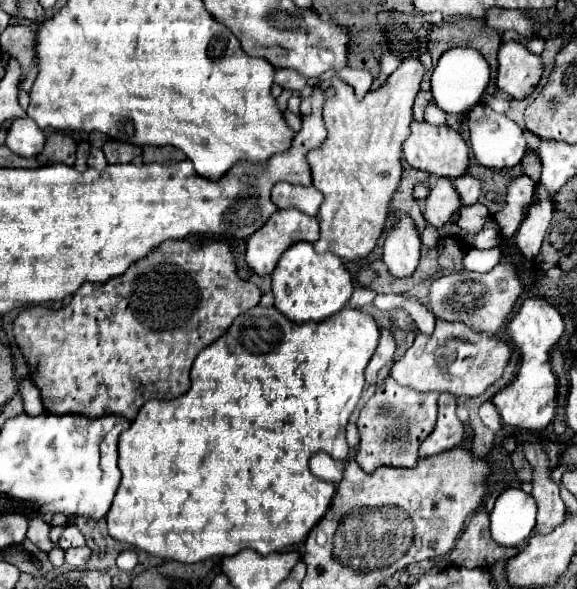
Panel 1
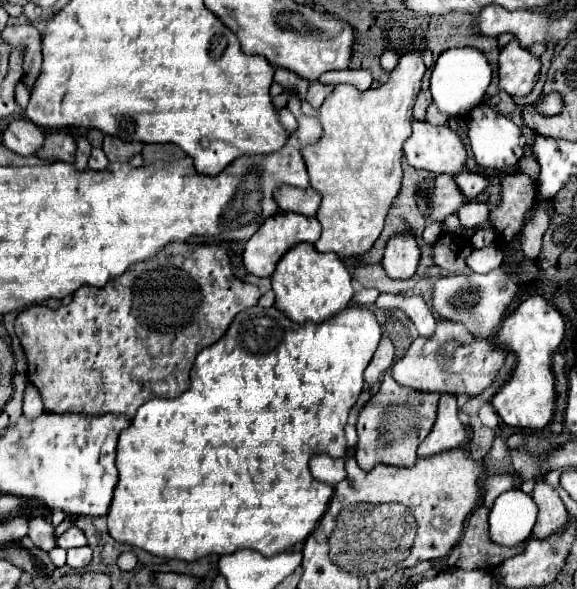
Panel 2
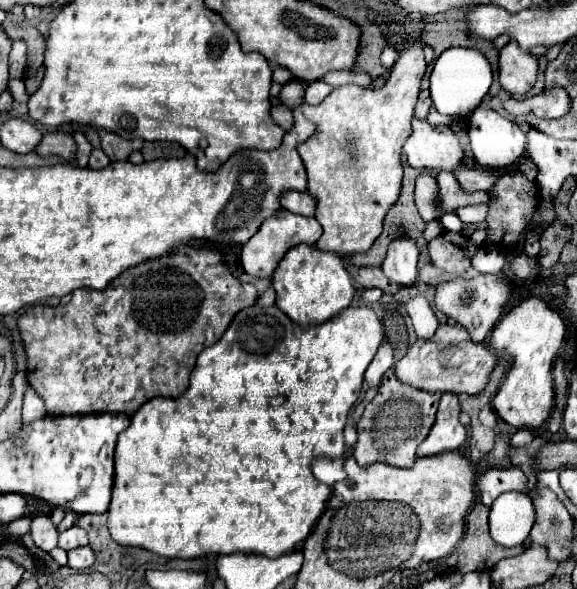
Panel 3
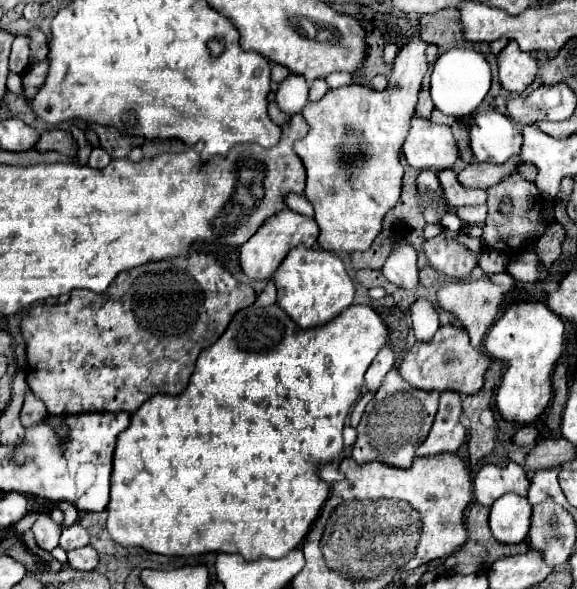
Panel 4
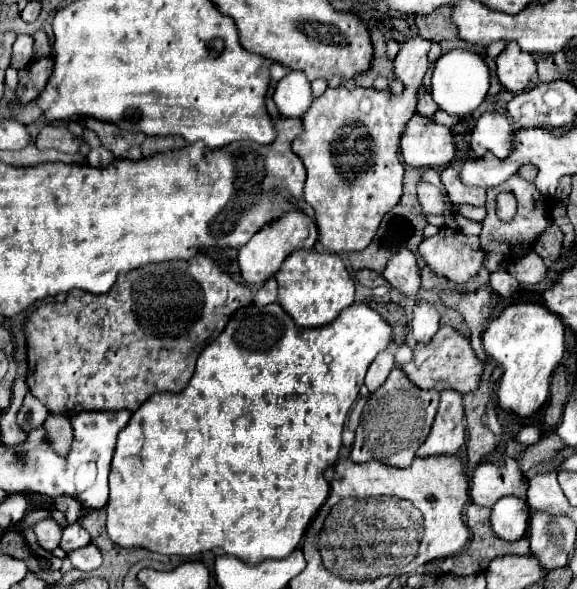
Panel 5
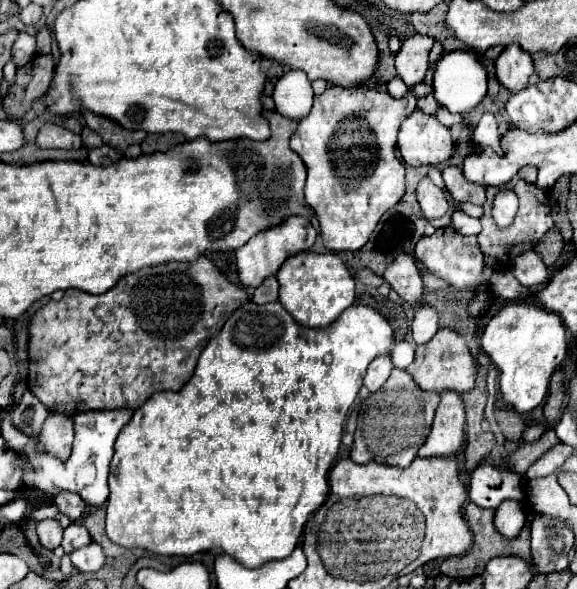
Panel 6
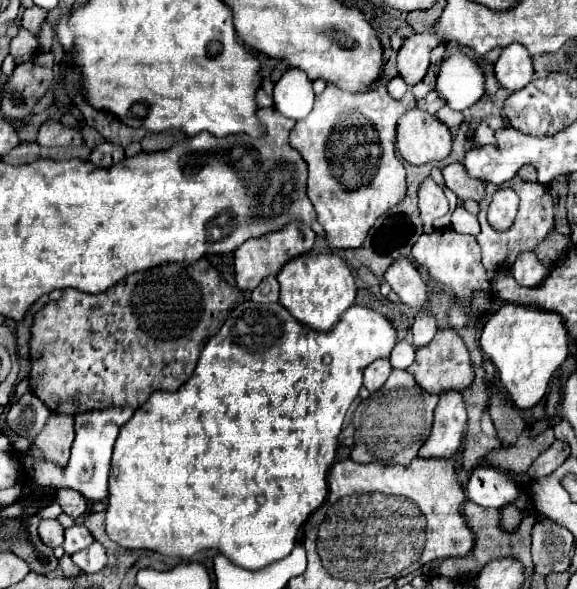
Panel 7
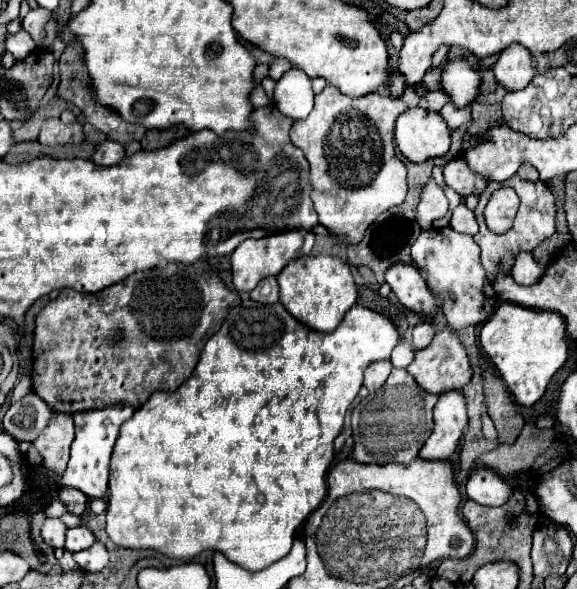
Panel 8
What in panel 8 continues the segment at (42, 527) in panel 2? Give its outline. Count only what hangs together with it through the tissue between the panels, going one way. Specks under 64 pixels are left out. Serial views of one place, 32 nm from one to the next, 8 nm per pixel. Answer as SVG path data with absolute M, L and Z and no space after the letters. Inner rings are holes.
M46 518L42 526L42 538L52 548L64 548L64 536L66 536L66 524L60 518Z

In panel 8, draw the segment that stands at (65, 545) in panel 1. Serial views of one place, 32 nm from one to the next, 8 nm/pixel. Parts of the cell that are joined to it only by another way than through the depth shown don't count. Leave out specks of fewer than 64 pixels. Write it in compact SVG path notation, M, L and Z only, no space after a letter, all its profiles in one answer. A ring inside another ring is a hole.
M76 526L66 532L66 546L64 548L70 552L80 552L80 550L92 546L94 542L96 542L96 536L88 526Z

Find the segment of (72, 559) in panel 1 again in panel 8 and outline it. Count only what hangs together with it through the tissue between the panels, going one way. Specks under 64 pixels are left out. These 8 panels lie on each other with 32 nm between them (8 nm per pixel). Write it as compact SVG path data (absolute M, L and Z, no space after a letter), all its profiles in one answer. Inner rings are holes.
M94 542L90 548L76 552L74 560L86 572L100 572L108 566L108 548L100 542Z

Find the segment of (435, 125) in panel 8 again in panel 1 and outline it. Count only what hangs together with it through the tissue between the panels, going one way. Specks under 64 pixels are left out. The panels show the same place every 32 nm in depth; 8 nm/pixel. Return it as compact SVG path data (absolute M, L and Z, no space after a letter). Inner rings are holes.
M416 120L412 122L410 130L412 134L404 142L404 158L412 168L430 172L434 176L448 176L448 178L456 178L466 172L470 150L462 140L460 132L452 130L450 126L432 126L428 122L416 122Z

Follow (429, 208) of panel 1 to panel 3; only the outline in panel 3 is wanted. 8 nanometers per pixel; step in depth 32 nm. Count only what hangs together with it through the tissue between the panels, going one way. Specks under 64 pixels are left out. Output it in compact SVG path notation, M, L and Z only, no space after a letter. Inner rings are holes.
M440 172L436 176L438 186L440 186L440 198L442 198L442 208L444 212L452 212L460 206L468 206L468 204L486 204L488 202L488 194L486 192L464 192L454 176L454 172Z

